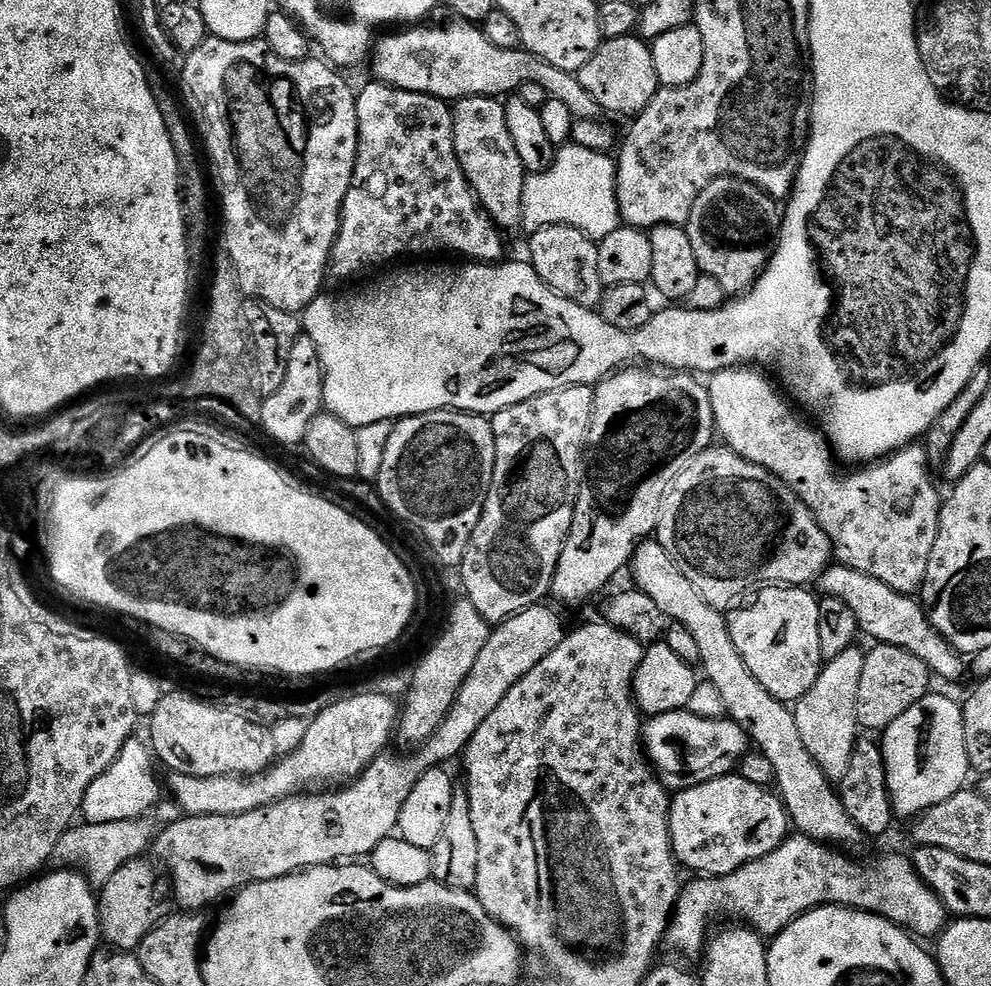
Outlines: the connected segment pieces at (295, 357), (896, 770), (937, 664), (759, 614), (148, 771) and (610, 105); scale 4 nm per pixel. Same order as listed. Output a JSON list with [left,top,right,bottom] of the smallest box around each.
[[259,334,324,445],[882,696,970,818],[818,562,966,680],[726,586,820,700],[82,738,162,824],[578,34,662,118]]

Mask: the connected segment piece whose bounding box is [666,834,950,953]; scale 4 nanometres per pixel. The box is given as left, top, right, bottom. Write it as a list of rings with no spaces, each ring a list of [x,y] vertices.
[[[799,834],[789,835],[787,840],[784,840],[778,850],[770,850],[770,854],[766,854],[766,858],[758,858],[754,862],[750,862],[746,866],[742,866],[738,870],[734,870],[725,876],[713,876],[711,878],[696,878],[693,884],[685,883],[680,889],[680,897],[676,899],[676,909],[672,912],[672,923],[668,925],[668,934],[666,937],[667,943],[673,944],[680,952],[696,952],[699,953],[705,947],[706,941],[709,939],[710,931],[708,932],[708,924],[712,924],[715,920],[724,920],[720,922],[743,922],[753,932],[760,933],[761,937],[774,938],[779,932],[784,932],[786,926],[790,926],[798,917],[805,916],[808,912],[812,912],[815,908],[826,908],[835,906],[838,908],[855,908],[862,912],[875,912],[878,916],[884,916],[894,924],[899,924],[901,928],[907,930],[913,937],[924,938],[920,936],[932,936],[931,938],[939,937],[949,923],[950,914],[946,910],[946,906],[936,895],[928,889],[922,882],[922,878],[917,874],[915,868],[912,867],[911,859],[905,856],[880,856],[876,860],[876,864],[859,864],[856,860],[851,860],[848,856],[843,856],[843,851],[837,850],[835,847],[827,844],[819,844],[817,840],[811,840],[808,836]]]

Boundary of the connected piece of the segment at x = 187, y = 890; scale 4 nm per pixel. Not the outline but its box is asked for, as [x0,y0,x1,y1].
[150,602,566,910]

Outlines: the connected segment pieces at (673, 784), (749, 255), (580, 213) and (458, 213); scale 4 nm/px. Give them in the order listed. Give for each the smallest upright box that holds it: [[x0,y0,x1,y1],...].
[[642,710,750,790],[686,176,782,298],[522,142,622,242],[330,83,505,280]]

